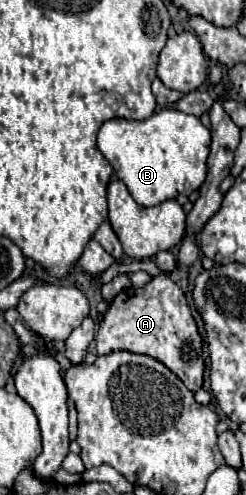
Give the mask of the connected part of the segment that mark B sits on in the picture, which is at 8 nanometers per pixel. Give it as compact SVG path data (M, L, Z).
M162 108L148 116L146 120L128 120L128 118L112 118L106 120L98 130L98 148L112 164L114 174L126 184L132 198L140 206L156 206L164 200L172 200L178 194L190 194L198 190L206 180L206 158L210 154L210 130L200 122L198 116L184 114L176 108Z

